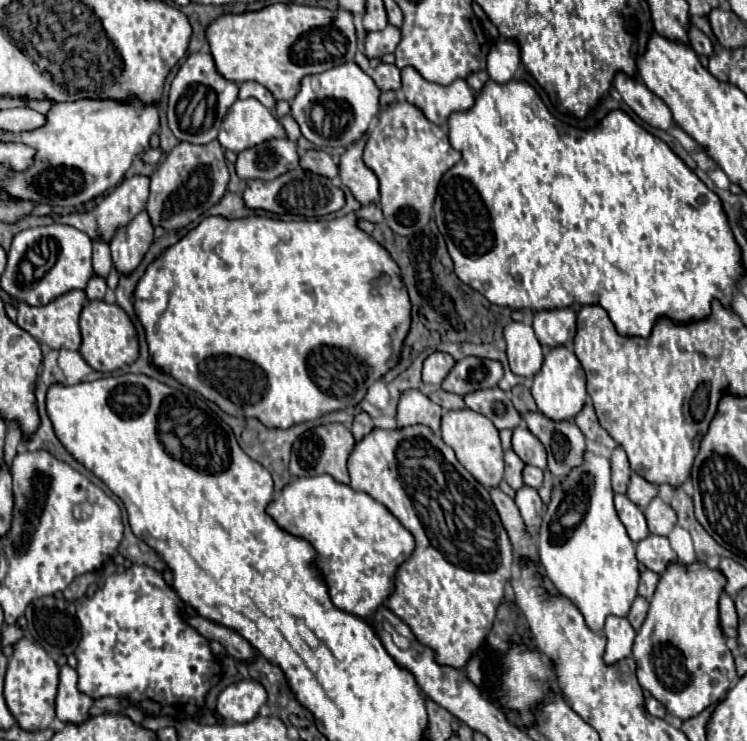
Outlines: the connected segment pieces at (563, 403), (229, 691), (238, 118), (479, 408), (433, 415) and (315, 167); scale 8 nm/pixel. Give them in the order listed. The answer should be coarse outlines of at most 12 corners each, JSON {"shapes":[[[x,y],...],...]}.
{"shapes":[[[569,347],[547,353],[531,393],[551,421],[575,419],[585,371]],[[241,679],[219,693],[217,715],[235,723],[267,703],[259,681]],[[237,99],[221,123],[223,149],[241,153],[283,127],[265,105]],[[499,387],[469,393],[465,405],[491,419],[499,431],[521,417]],[[421,391],[401,395],[397,429],[427,425],[439,433],[441,407]],[[307,151],[303,169],[329,179],[339,175],[339,165],[325,151]]]}

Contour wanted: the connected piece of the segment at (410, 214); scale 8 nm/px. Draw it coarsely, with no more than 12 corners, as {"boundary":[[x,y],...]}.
{"boundary":[[399,99],[363,163],[393,233],[429,223],[459,159],[443,129]]}

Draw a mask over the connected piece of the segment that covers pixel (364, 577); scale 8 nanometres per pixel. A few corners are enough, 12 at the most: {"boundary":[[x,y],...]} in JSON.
{"boundary":[[329,475],[267,507],[309,541],[331,601],[371,619],[413,535]]}

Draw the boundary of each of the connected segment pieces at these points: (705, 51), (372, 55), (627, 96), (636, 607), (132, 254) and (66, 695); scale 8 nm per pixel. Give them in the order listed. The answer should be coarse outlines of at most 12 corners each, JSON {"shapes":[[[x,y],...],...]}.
{"shapes":[[[697,27],[689,29],[691,47],[697,55],[711,57],[713,43]],[[399,29],[383,31],[363,35],[367,59],[393,53],[401,41]],[[623,73],[615,89],[651,127],[669,131],[669,107],[643,81]],[[637,597],[627,619],[635,631],[641,627],[647,599]],[[145,211],[111,239],[119,275],[131,275],[153,241]],[[59,671],[57,719],[81,725],[93,699],[77,689],[77,671]]]}

